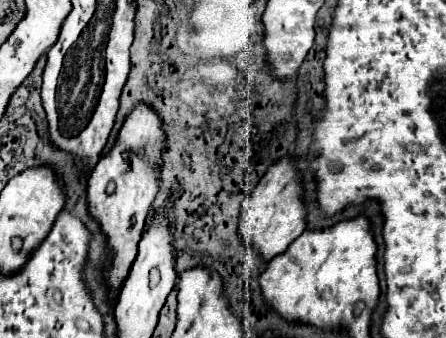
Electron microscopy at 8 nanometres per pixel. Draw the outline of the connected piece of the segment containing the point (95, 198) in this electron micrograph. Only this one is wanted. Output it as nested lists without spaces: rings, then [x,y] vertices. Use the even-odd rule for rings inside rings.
[[[140,101],[140,103],[134,105],[134,109],[124,119],[112,149],[106,155],[102,155],[100,161],[94,165],[94,169],[90,171],[90,177],[88,177],[88,207],[90,207],[90,213],[100,221],[102,231],[108,235],[108,243],[110,243],[112,253],[114,253],[112,265],[108,267],[108,281],[110,281],[110,287],[114,289],[112,297],[118,295],[118,289],[120,289],[122,281],[126,279],[126,275],[130,271],[130,265],[136,257],[136,247],[138,247],[138,241],[140,241],[140,235],[142,235],[142,229],[144,229],[144,223],[146,223],[146,215],[152,207],[152,201],[156,199],[156,193],[158,193],[164,149],[166,149],[166,133],[164,133],[164,123],[160,121],[160,115],[156,113],[156,109],[152,109],[152,105]],[[108,185],[114,185],[112,193],[108,193]]]

